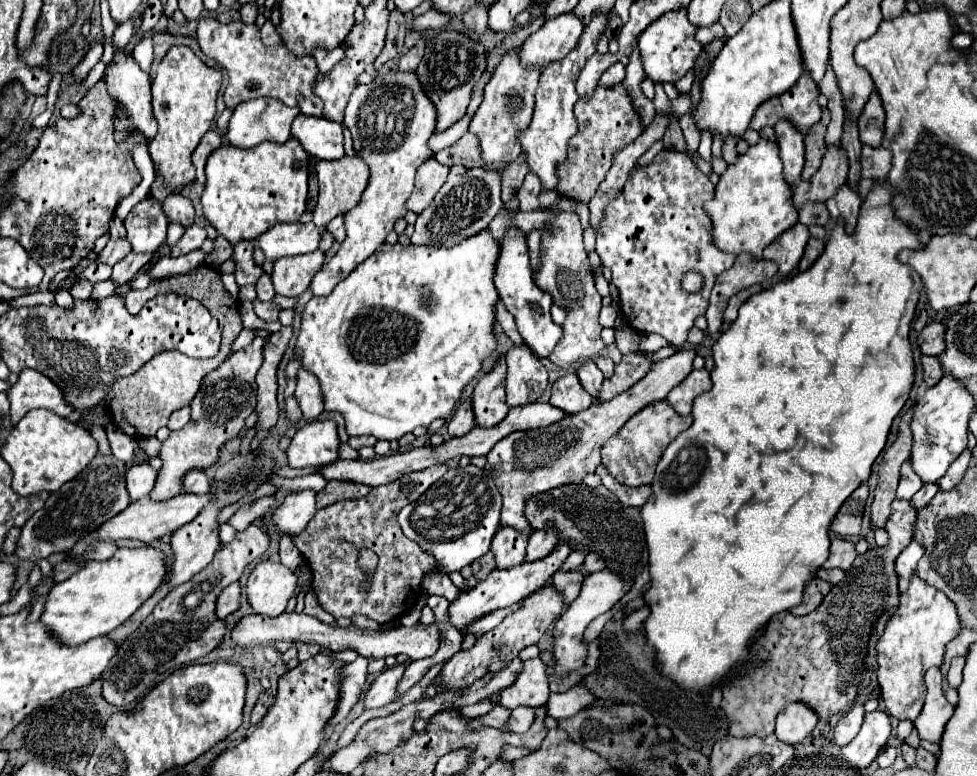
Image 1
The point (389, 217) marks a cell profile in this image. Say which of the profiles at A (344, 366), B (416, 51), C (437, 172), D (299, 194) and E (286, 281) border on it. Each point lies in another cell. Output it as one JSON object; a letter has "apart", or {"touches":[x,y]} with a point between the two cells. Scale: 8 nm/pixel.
{"A":{"touches":[350,273]},"B":{"touches":[404,70]},"C":{"touches":[414,181]},"D":"apart","E":{"touches":[315,274]}}

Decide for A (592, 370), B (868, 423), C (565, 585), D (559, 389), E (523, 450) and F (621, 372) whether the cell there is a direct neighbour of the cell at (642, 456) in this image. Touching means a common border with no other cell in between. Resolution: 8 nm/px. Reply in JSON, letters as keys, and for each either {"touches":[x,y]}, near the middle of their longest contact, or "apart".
{"A":"apart","B":{"touches":[668,445]},"C":"apart","D":"apart","E":{"touches":[625,423]},"F":"apart"}

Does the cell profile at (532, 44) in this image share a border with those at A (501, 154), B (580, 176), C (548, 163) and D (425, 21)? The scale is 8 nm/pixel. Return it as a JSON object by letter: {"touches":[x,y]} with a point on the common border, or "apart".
{"A":{"touches":[526,65]},"B":"apart","C":{"touches":[565,54]},"D":"apart"}

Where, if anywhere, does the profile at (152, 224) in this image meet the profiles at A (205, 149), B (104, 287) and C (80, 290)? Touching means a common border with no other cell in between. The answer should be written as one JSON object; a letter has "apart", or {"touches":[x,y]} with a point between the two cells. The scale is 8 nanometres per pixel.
{"A":"apart","B":"apart","C":"apart"}

